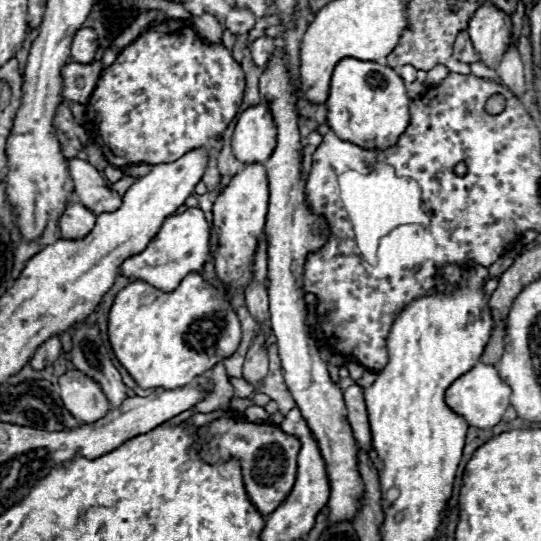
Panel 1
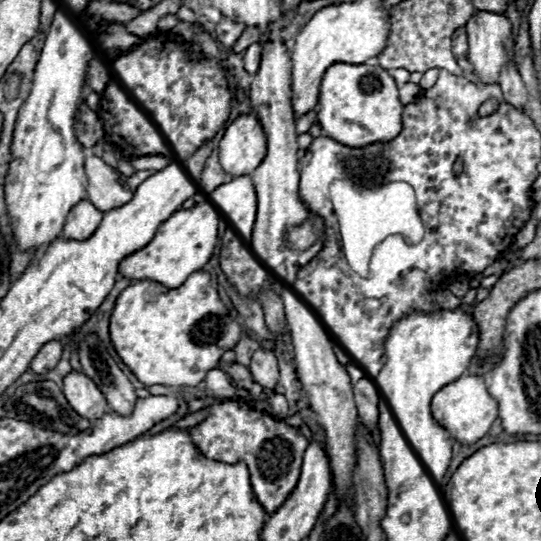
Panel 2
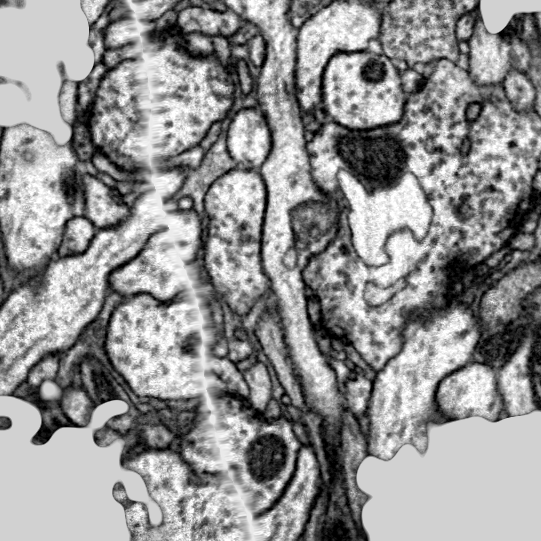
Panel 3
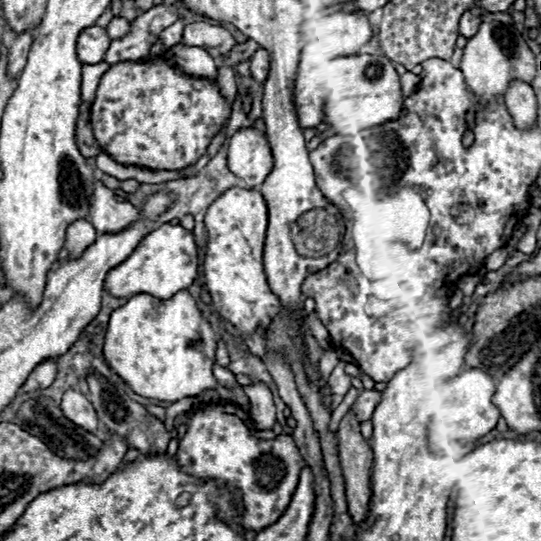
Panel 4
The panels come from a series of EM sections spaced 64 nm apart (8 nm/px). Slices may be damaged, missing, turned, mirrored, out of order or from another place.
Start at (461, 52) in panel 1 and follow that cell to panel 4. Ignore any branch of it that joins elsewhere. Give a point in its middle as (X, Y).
(469, 23)

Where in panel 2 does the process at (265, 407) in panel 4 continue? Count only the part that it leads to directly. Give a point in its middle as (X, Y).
(265, 370)

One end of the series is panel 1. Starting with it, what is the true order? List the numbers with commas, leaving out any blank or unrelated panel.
1, 2, 3, 4

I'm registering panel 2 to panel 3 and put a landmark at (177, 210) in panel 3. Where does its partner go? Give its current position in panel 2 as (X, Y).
(191, 209)

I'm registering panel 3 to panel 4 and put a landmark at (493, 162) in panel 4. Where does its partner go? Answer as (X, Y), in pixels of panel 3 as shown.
(494, 161)

